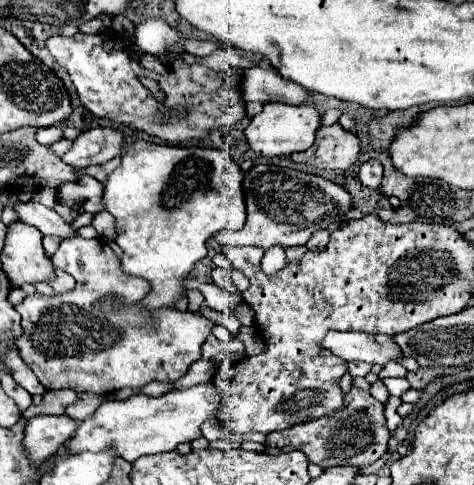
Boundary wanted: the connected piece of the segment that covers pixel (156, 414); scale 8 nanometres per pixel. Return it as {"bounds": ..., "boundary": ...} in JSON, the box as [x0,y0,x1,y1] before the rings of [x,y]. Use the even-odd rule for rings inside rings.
{"bounds":[63,381,221,461],"boundary":[[[211,381],[193,385],[189,389],[171,391],[161,397],[133,395],[127,401],[105,401],[91,417],[79,423],[75,435],[63,443],[63,451],[77,455],[83,451],[97,453],[113,449],[115,457],[125,461],[135,461],[141,455],[173,451],[179,443],[201,437],[201,423],[219,423],[219,401],[221,397]]]}

